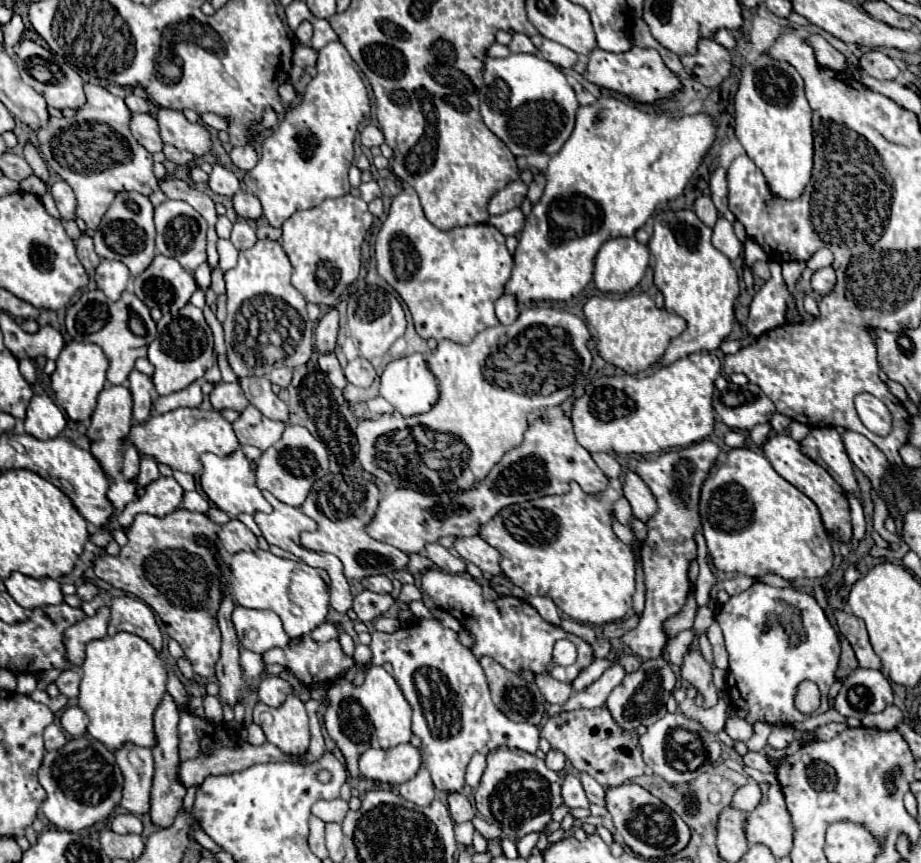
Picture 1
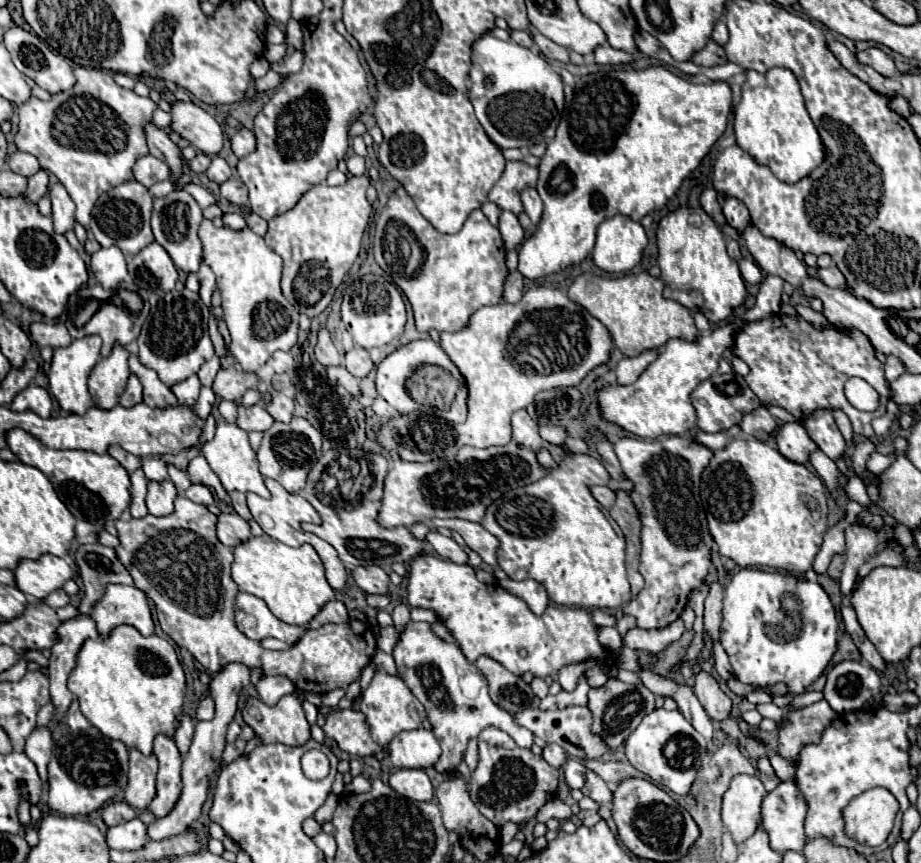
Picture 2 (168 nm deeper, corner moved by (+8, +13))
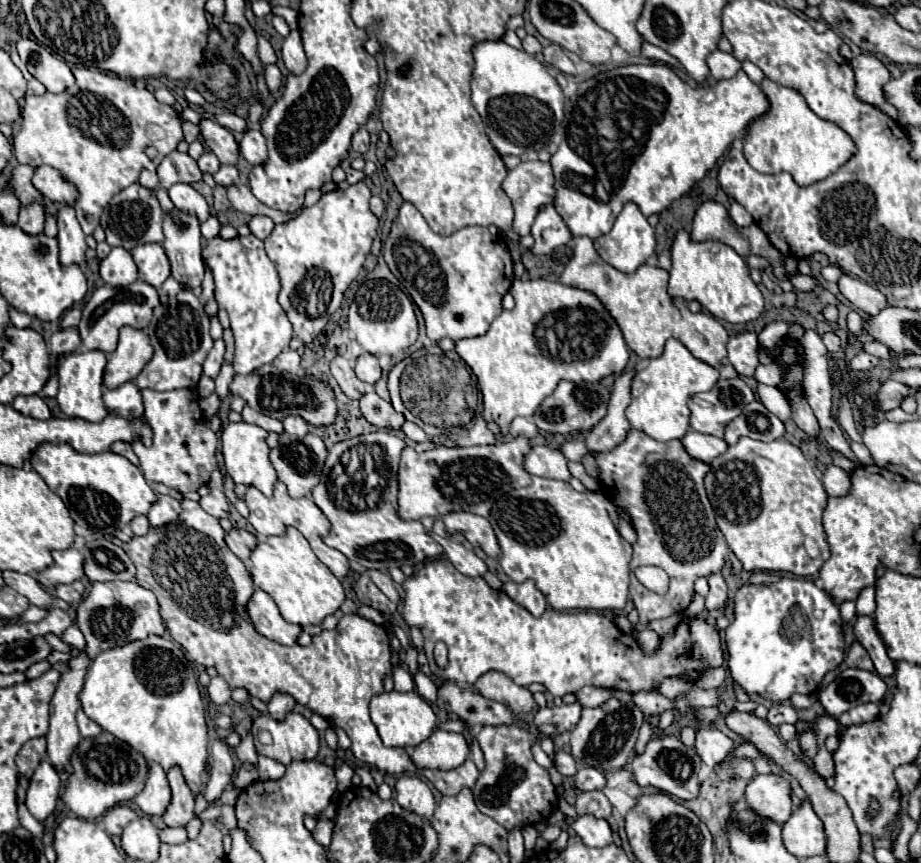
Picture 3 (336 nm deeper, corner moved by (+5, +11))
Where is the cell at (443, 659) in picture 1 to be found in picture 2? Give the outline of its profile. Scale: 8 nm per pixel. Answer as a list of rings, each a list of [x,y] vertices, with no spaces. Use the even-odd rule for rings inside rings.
[[[410,622],[406,626],[394,648],[394,660],[404,684],[424,704],[432,730],[442,746],[442,756],[434,766],[436,772],[456,772],[468,740],[476,738],[486,726],[502,728],[514,738],[520,748],[530,748],[534,744],[534,734],[518,726],[512,714],[498,708],[490,700],[486,678],[478,672],[478,668],[466,660],[466,656],[454,642],[444,642],[436,634],[432,634],[428,622]]]

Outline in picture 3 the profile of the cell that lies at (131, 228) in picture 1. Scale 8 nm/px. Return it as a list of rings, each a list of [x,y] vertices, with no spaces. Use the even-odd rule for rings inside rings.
[[[131,184],[119,194],[115,194],[101,214],[101,228],[107,236],[105,238],[107,244],[121,246],[125,250],[133,250],[135,246],[149,244],[149,242],[161,244],[163,242],[161,222],[163,222],[163,210],[155,198],[155,192],[149,188],[143,188],[141,184]]]

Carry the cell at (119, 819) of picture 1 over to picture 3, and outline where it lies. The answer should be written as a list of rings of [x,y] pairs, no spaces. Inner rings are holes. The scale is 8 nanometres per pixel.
[[[113,806],[105,816],[103,816],[103,824],[105,824],[105,832],[109,836],[119,836],[123,832],[123,828],[133,822],[137,818],[137,812],[131,810],[129,806]]]

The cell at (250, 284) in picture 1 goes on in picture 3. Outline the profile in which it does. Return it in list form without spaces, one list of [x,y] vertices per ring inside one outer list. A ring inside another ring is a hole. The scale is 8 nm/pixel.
[[[253,234],[237,236],[231,240],[215,236],[211,240],[205,240],[205,244],[203,244],[203,262],[213,272],[215,300],[217,300],[219,308],[227,310],[229,320],[231,320],[231,330],[235,336],[235,358],[233,358],[235,372],[237,374],[251,374],[255,368],[259,368],[263,364],[271,364],[289,346],[289,342],[293,338],[293,326],[277,302],[279,276],[277,276],[275,264],[271,262],[271,258],[265,252],[263,240],[259,240]]]

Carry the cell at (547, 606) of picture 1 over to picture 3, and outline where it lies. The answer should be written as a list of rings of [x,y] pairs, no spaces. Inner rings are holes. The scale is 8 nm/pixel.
[[[509,580],[507,584],[503,584],[503,590],[505,590],[505,594],[509,594],[509,598],[513,598],[513,602],[525,606],[533,616],[541,616],[547,608],[547,600],[545,600],[543,592],[539,592],[533,582],[517,584],[517,582]]]

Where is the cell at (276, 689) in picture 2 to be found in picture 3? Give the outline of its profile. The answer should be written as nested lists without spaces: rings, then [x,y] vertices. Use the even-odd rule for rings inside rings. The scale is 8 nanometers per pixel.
[[[275,692],[271,696],[271,700],[267,702],[269,716],[275,720],[281,720],[287,712],[293,710],[293,706],[295,706],[295,698],[291,694],[285,694],[285,692]]]

